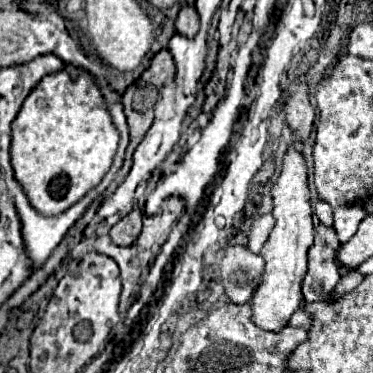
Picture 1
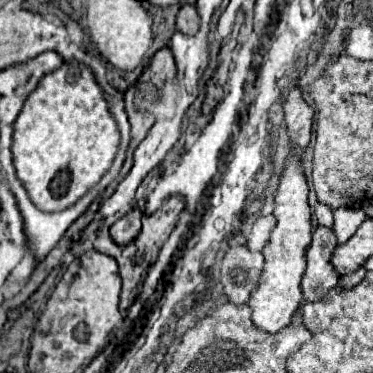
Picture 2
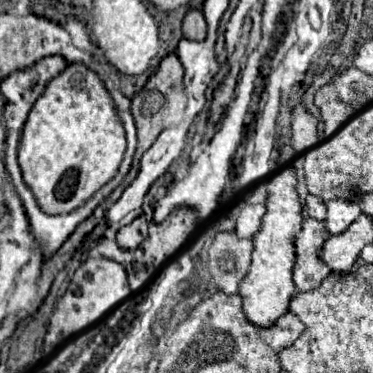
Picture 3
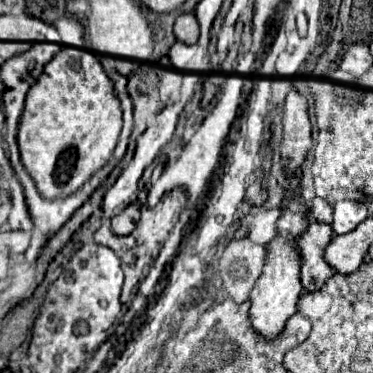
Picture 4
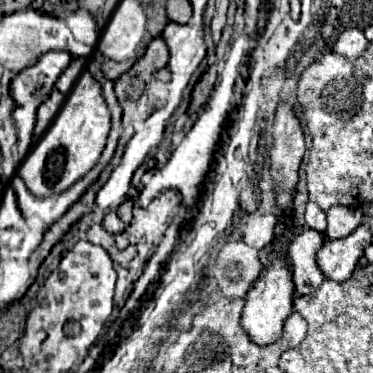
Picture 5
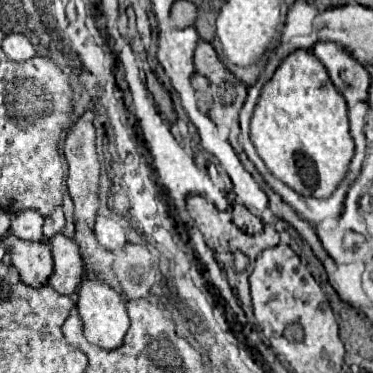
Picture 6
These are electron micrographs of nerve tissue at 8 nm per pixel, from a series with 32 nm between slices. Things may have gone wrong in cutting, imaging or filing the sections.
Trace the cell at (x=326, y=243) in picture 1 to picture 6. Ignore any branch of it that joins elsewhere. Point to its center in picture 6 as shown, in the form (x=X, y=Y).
(x=68, y=269)

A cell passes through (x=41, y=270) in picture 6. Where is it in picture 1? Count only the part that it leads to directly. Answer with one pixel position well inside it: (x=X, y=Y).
(x=371, y=237)

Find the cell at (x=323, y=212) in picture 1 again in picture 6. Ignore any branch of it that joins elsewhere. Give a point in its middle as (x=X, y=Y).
(x=52, y=224)

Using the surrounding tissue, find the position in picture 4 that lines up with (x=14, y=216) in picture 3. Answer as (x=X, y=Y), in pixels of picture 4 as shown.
(x=12, y=205)

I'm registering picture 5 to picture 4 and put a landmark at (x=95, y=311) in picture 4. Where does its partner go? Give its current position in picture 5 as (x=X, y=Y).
(x=87, y=312)

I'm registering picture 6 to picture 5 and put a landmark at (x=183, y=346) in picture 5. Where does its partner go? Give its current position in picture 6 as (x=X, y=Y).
(x=183, y=349)

